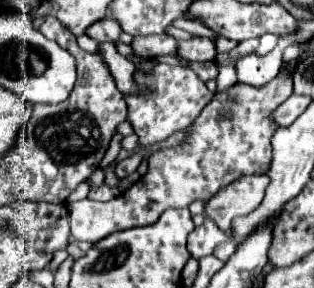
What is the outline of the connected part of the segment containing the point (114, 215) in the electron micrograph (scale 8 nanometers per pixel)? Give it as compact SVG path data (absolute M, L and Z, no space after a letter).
M282 68L280 74L266 86L254 88L248 84L234 84L230 90L216 94L188 128L188 142L154 152L148 158L148 172L120 196L110 202L92 202L86 198L66 204L74 240L88 240L96 244L112 232L154 224L168 208L186 208L194 200L210 200L230 182L246 174L264 172L272 152L270 138L278 130L272 114L290 94L292 80L288 78L286 68Z

